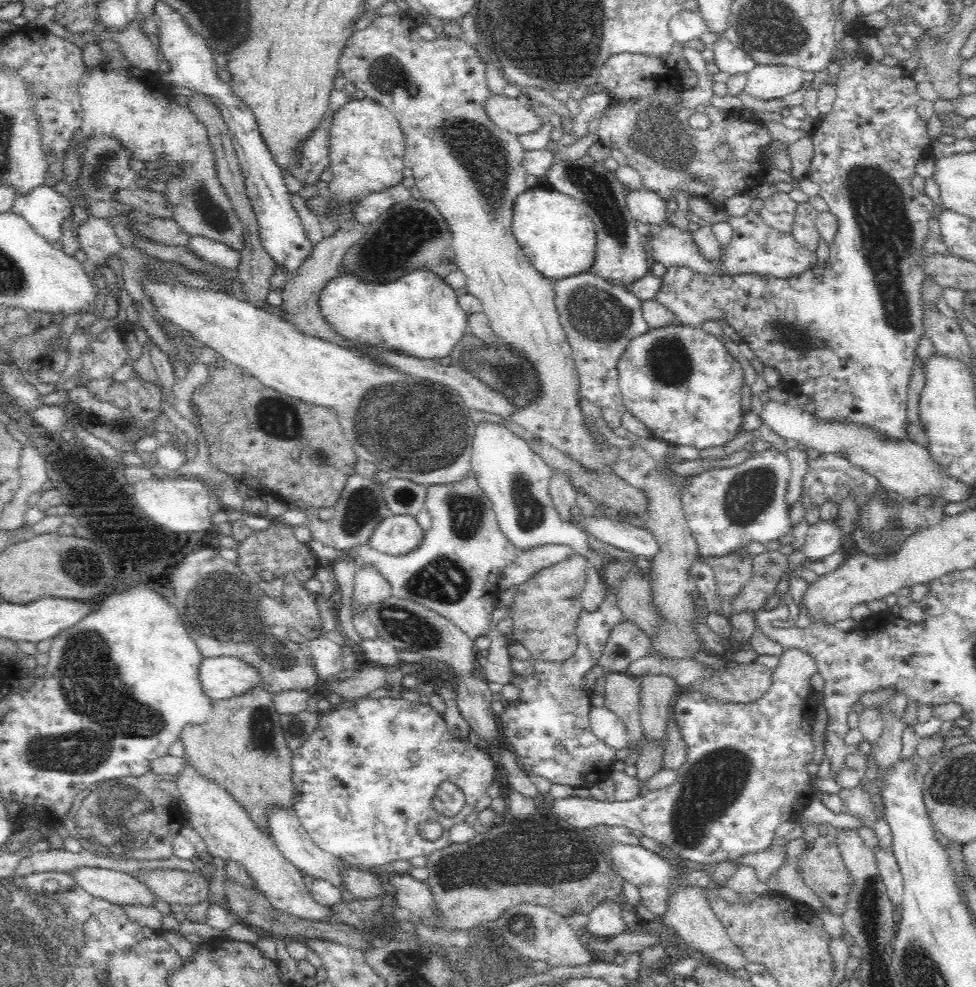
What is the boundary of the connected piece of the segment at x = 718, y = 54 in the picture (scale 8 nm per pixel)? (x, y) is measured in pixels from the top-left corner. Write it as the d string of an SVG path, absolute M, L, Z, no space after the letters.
M728 39L713 44L715 52L714 62L717 64L720 72L726 74L745 74L756 68L757 62L745 51L734 46Z

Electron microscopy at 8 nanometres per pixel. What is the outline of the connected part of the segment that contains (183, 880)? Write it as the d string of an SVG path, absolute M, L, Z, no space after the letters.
M155 869L147 875L138 876L155 889L159 898L170 904L183 907L199 905L208 900L208 883L194 873L180 870Z

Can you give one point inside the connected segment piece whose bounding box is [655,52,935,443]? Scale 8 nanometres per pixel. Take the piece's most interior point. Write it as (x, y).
(846, 336)

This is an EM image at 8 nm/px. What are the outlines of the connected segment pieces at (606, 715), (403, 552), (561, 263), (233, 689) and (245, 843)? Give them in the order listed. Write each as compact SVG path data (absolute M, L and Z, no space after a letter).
M592 706L588 712L588 721L592 735L614 751L622 750L627 744L625 727L608 709Z
M392 514L378 525L369 546L384 555L403 557L420 548L426 533L416 517Z
M548 187L528 189L516 199L512 231L530 265L549 281L592 271L597 233L593 221L576 200Z
M233 656L204 657L200 678L204 693L213 702L240 698L252 690L264 690L261 672L248 661Z
M184 768L184 772L176 775L175 784L183 802L189 808L187 818L191 826L202 836L206 845L206 855L233 860L245 867L251 883L256 887L272 908L288 913L298 919L313 923L340 923L333 907L318 904L304 885L304 873L296 868L282 854L273 840L259 832L257 826L248 818L244 809L214 783L200 778L192 768Z

